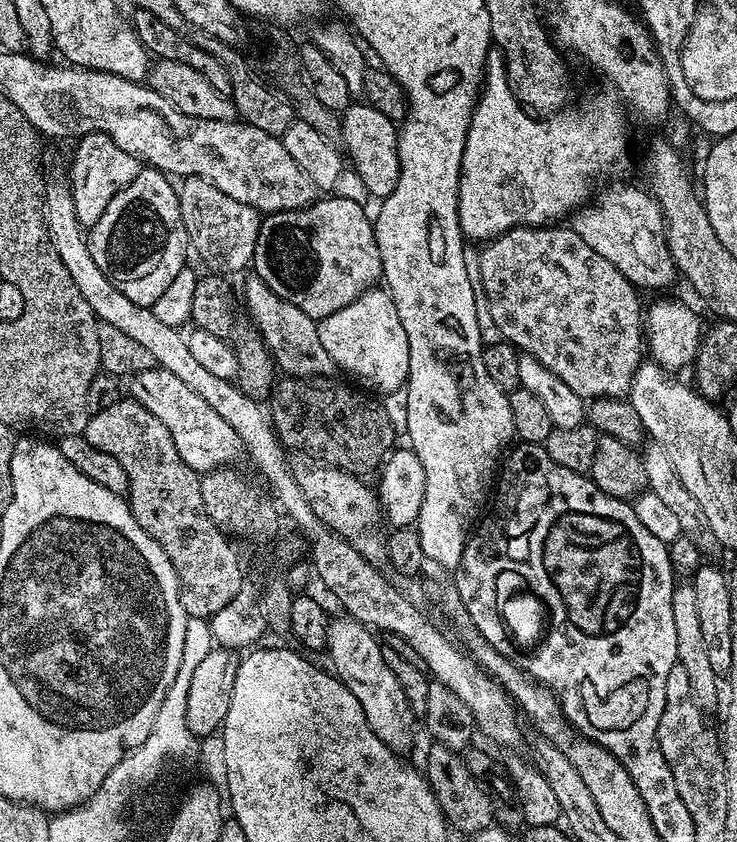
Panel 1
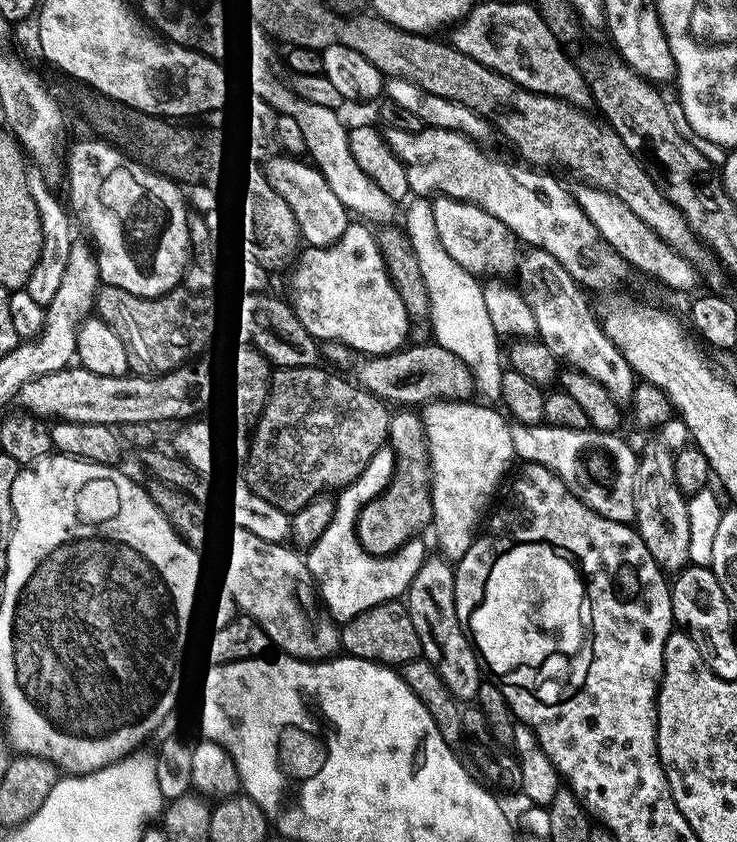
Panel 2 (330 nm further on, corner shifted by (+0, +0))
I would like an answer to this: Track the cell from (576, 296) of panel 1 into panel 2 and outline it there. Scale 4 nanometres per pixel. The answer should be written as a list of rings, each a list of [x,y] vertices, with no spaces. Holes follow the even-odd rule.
[[[437,195],[440,208],[433,208],[434,222],[437,223],[438,238],[447,254],[461,264],[465,271],[476,278],[494,278],[517,267],[518,240],[498,218],[477,204],[454,200],[446,195]]]

